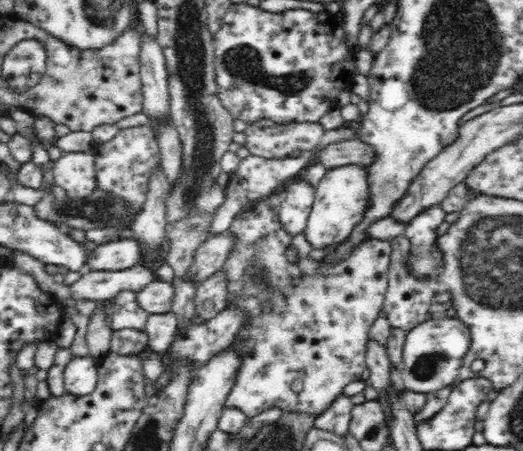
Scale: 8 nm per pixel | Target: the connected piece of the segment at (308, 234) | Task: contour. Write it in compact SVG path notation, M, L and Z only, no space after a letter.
M341 165L328 169L314 188L313 204L302 232L312 250L341 243L365 210L366 184L363 165Z

